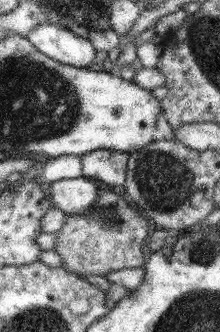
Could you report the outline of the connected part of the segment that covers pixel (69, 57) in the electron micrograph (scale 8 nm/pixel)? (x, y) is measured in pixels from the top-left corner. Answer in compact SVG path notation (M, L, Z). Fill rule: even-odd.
M48 21L36 25L27 34L29 43L57 63L76 68L91 68L96 49L88 38Z

